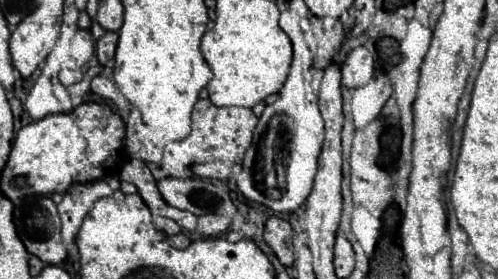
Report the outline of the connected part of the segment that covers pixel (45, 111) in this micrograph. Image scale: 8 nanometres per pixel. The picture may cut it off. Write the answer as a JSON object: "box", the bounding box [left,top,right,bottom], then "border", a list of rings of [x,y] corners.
{"box":[26,59,74,119],"border":[[[56,59],[44,63],[40,77],[26,97],[26,109],[32,119],[42,119],[54,113],[70,113],[74,109],[70,93],[58,81],[58,73],[60,65]]]}

